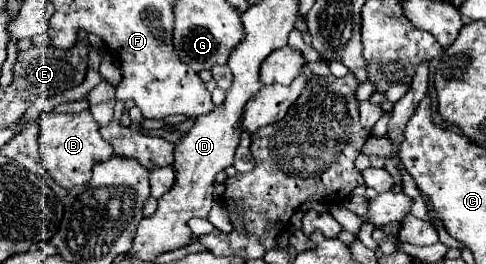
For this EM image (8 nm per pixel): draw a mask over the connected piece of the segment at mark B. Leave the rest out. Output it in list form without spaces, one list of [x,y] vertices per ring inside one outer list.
[[[89,110],[79,114],[45,112],[39,118],[39,126],[41,164],[47,170],[47,174],[65,190],[75,188],[79,184],[87,184],[91,180],[91,168],[113,154],[111,144],[101,138],[99,124],[93,120]]]

